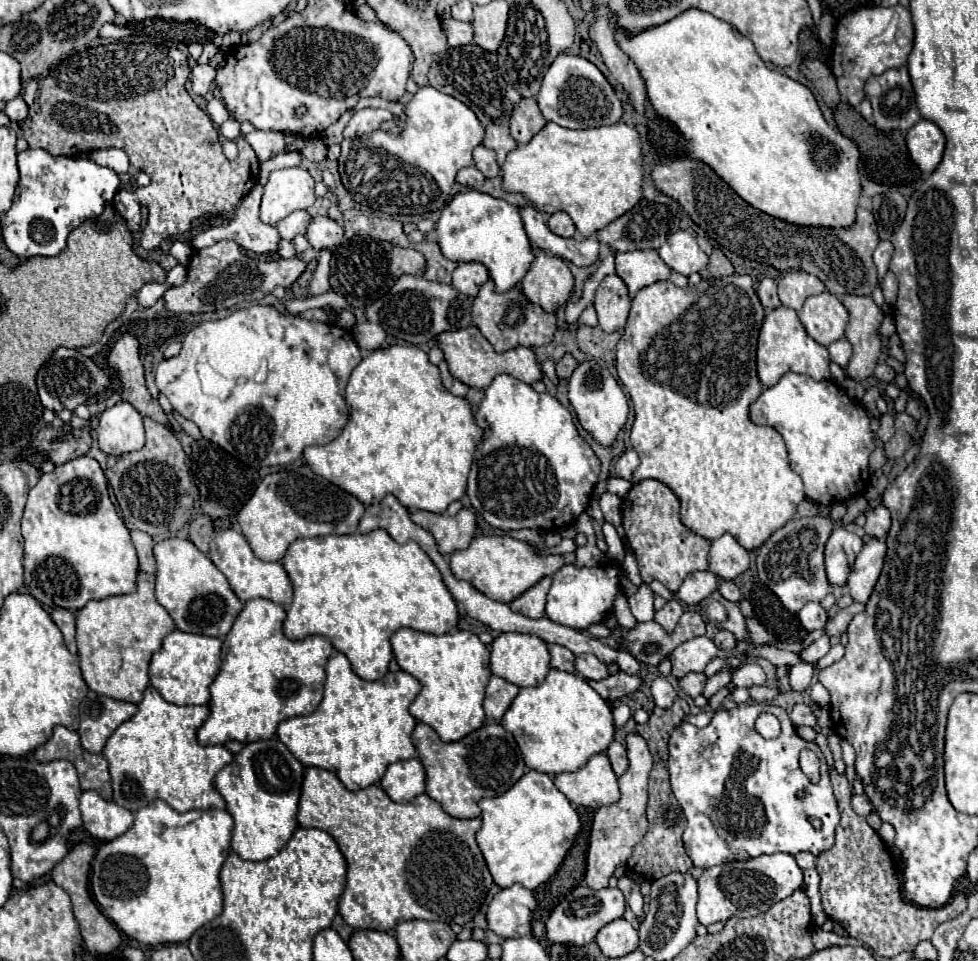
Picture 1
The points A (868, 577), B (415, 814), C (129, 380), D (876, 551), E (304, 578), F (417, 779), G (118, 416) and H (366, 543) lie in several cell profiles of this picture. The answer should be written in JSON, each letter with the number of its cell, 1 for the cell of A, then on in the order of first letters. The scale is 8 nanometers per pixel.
{"A":1,"B":2,"C":3,"D":1,"E":4,"F":5,"G":6,"H":4}

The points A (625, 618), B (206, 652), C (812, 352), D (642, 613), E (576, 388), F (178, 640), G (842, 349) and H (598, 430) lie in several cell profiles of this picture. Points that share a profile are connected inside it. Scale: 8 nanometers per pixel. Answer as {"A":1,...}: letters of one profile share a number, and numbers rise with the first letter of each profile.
{"A":1,"B":2,"C":3,"D":4,"E":5,"F":2,"G":6,"H":5}

